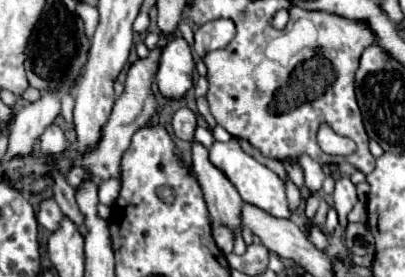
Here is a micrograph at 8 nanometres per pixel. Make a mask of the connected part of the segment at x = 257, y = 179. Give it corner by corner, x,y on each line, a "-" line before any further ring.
235,138
229,142
213,142
213,146
209,148
209,162
229,178
229,182
237,188
243,202
253,204
253,206
269,212
275,218
288,219
291,217
291,212
287,208
287,196
285,196
283,180
275,172
271,172
267,166
263,166
255,158
247,156

